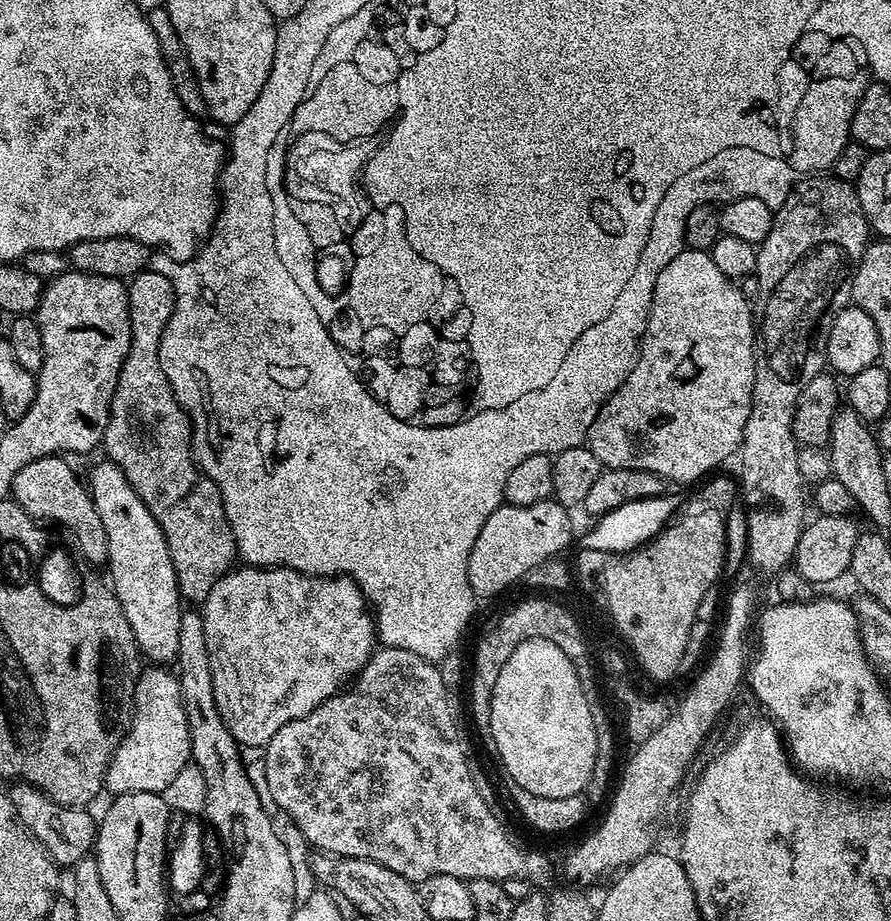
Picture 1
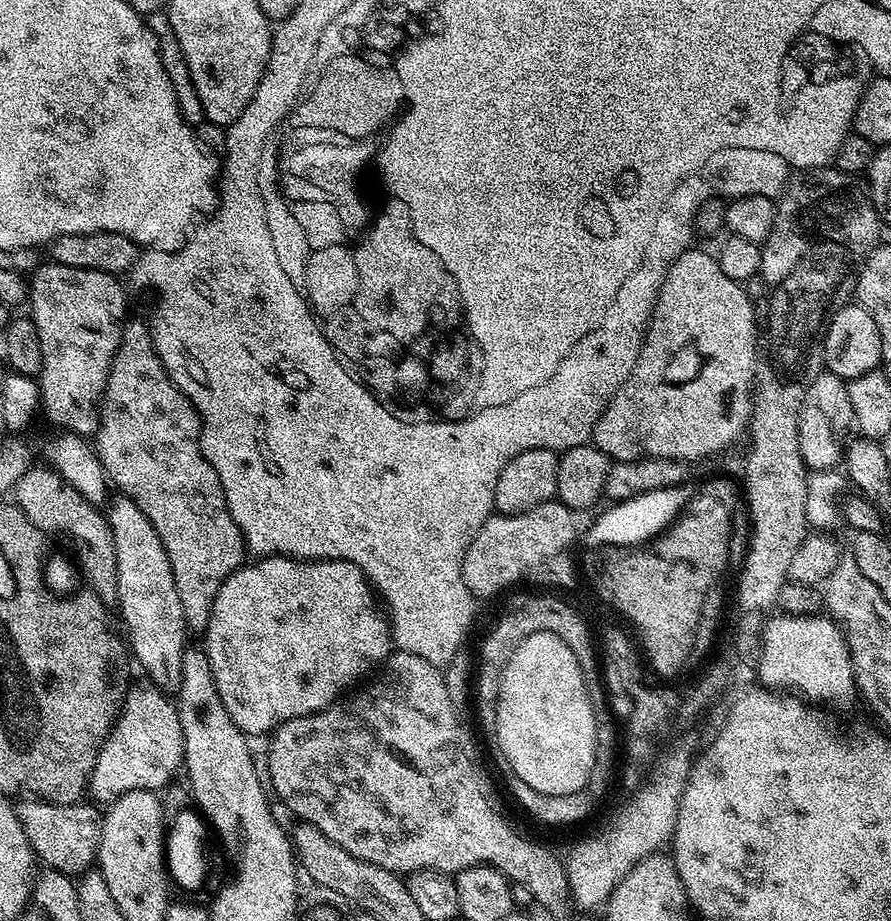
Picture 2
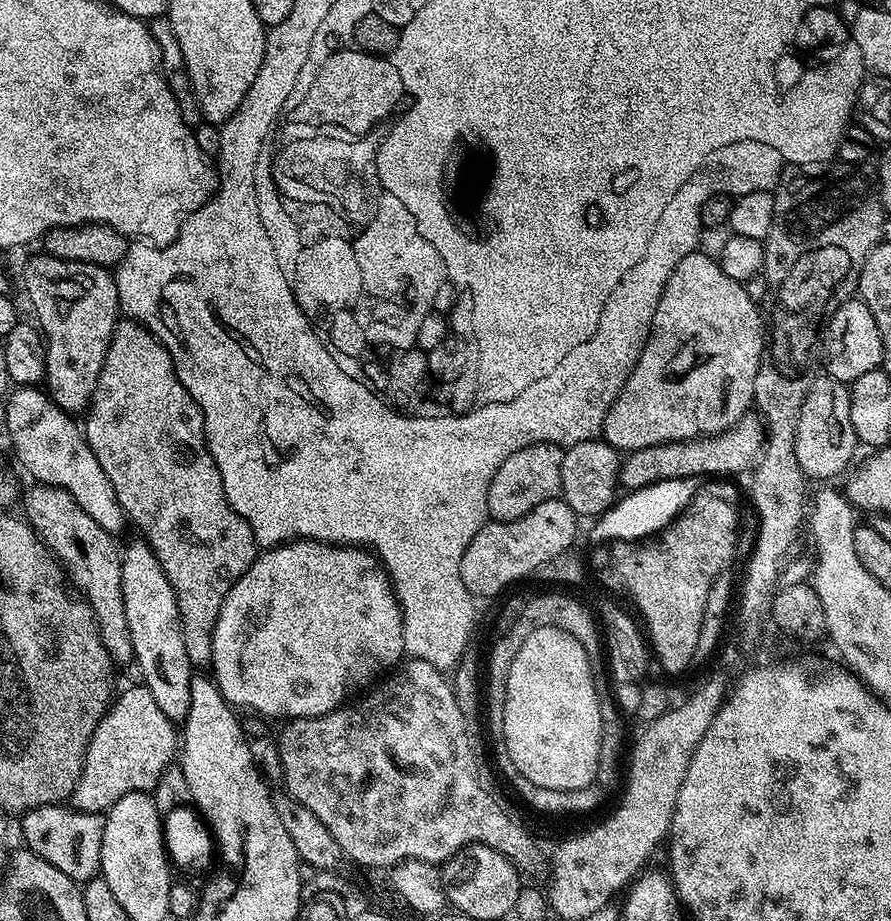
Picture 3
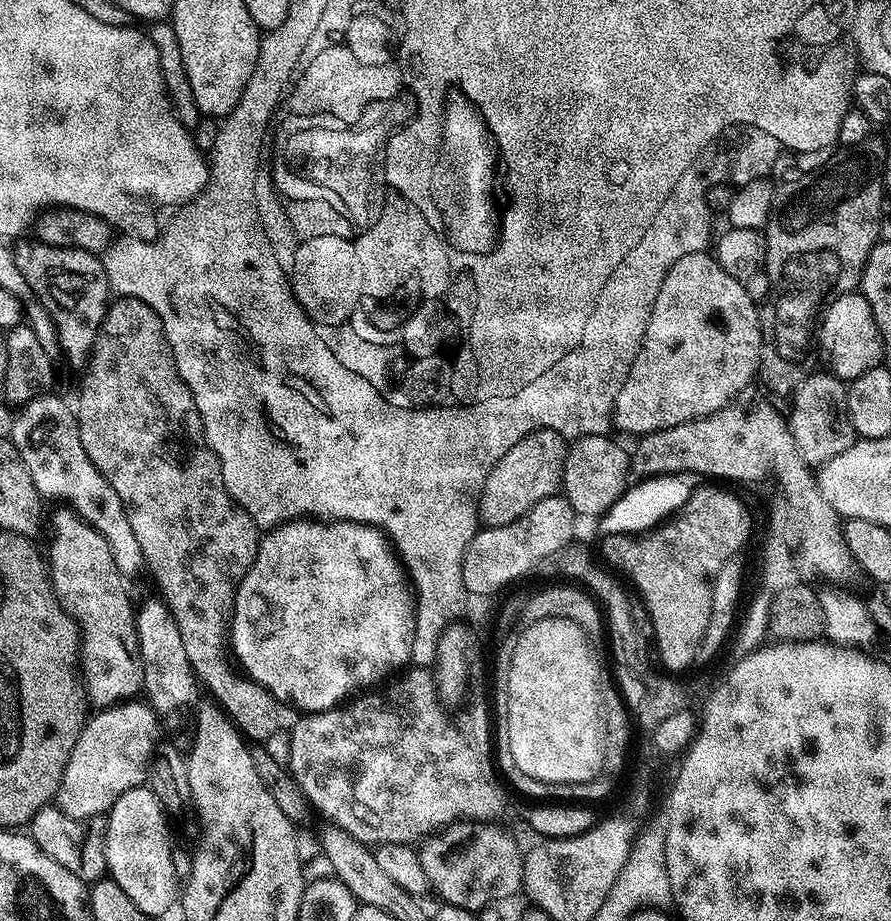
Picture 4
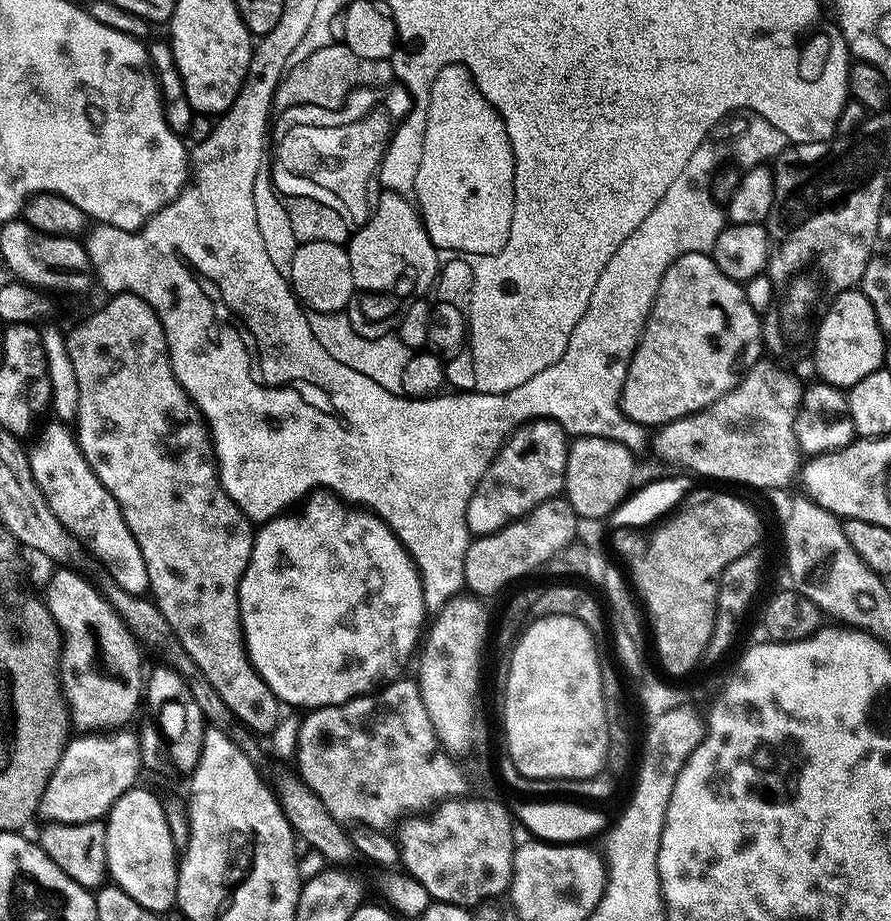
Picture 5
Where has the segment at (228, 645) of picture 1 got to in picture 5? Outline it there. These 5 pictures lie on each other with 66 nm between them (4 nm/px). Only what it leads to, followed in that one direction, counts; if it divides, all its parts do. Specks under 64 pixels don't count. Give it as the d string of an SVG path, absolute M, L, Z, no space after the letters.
M331 494L309 495L304 506L301 512L293 511L291 514L275 516L272 520L263 521L255 529L250 562L246 566L246 574L242 574L240 579L238 602L240 603L240 629L244 632L244 649L248 652L248 658L256 668L257 674L285 705L293 704L296 708L311 710L325 708L331 704L344 704L355 696L371 693L377 686L397 679L403 673L400 671L407 666L408 659L411 656L413 659L421 643L422 629L426 624L426 616L424 620L426 609L420 572L416 569L416 563L412 561L412 555L402 546L402 542L393 534L385 520L381 520L367 510L349 506L339 497Z

